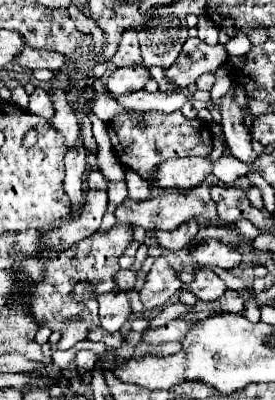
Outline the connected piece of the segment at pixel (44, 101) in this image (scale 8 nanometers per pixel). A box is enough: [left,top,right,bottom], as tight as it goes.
[28,88,54,120]

